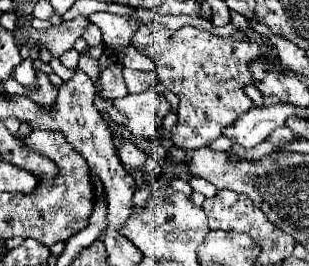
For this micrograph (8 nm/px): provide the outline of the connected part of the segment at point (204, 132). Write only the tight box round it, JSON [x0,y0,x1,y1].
[131,22,261,150]

